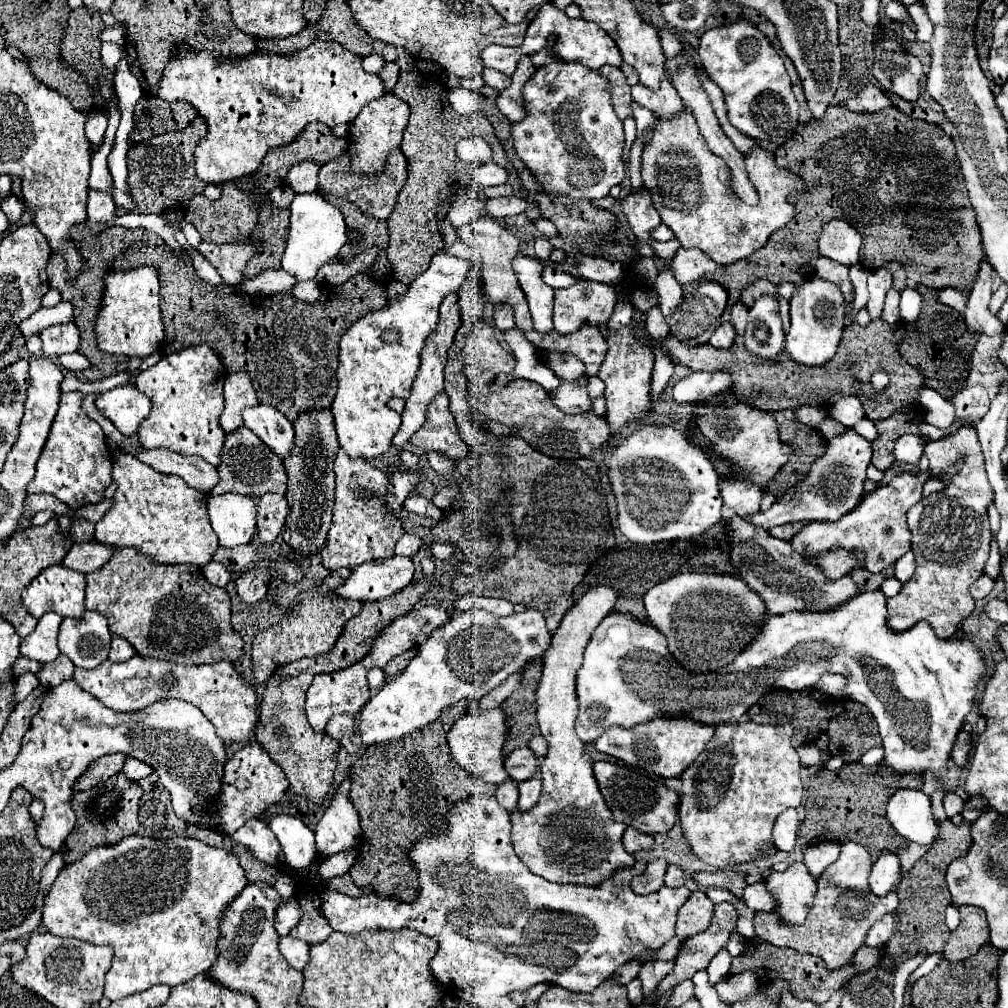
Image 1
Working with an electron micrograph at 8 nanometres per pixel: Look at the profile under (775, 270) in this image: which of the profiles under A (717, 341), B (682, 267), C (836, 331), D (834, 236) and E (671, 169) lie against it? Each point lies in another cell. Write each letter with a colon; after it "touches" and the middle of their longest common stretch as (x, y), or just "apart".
A: touches (713, 331)
B: touches (704, 278)
C: touches (807, 279)
D: touches (851, 226)
E: touches (768, 238)

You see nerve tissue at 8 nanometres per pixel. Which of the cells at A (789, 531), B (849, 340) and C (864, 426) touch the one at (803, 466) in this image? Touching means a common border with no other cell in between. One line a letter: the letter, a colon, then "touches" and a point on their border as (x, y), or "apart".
A: apart
B: touches (781, 409)
C: apart

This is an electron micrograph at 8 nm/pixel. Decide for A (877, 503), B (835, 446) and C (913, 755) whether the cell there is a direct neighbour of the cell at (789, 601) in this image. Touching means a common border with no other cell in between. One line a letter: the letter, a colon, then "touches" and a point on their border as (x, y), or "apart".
A: touches (797, 552)
B: touches (755, 525)
C: touches (815, 612)

